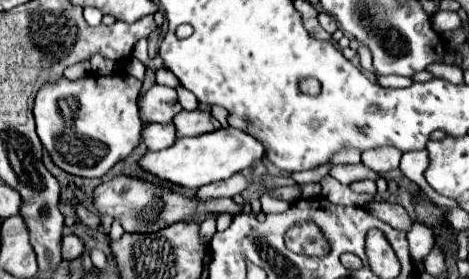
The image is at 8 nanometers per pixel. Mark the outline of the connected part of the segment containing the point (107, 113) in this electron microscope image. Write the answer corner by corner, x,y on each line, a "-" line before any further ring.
90,74
76,82
62,78
58,84
44,86
36,94
34,118
52,162
74,176
102,178
140,144
142,122
136,104
140,90
142,82
130,74

